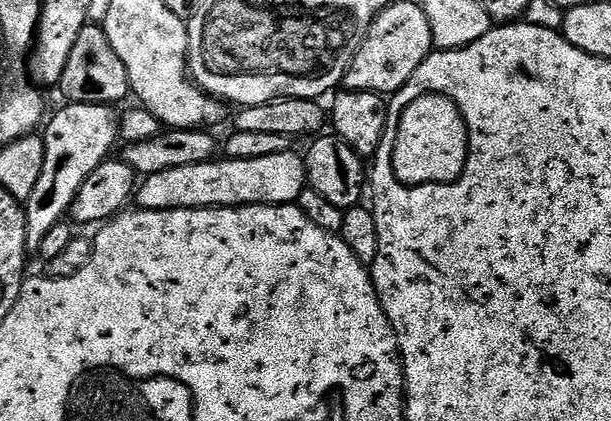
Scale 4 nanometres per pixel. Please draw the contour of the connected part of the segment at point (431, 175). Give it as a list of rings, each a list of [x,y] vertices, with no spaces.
[[[425,91],[411,99],[411,107],[403,107],[391,116],[399,123],[403,119],[403,131],[399,131],[399,147],[391,147],[391,155],[387,155],[387,167],[391,167],[391,175],[395,175],[395,183],[433,183],[433,187],[443,188],[456,182],[466,167],[463,159],[463,143],[465,143],[465,119],[461,111],[451,103],[451,99],[443,91]]]

